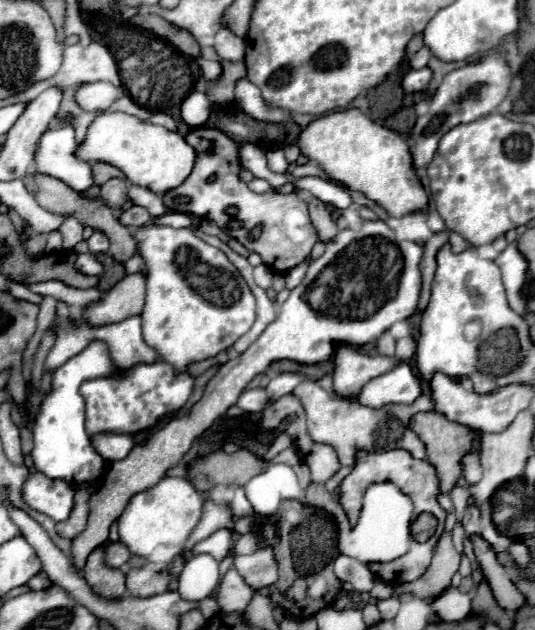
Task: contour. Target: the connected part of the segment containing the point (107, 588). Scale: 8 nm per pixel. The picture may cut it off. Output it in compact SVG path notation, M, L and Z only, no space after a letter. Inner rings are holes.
M96 547L84 565L84 577L100 597L120 597L126 591L124 587L124 573L120 569L112 569L106 565L106 551L104 547Z

